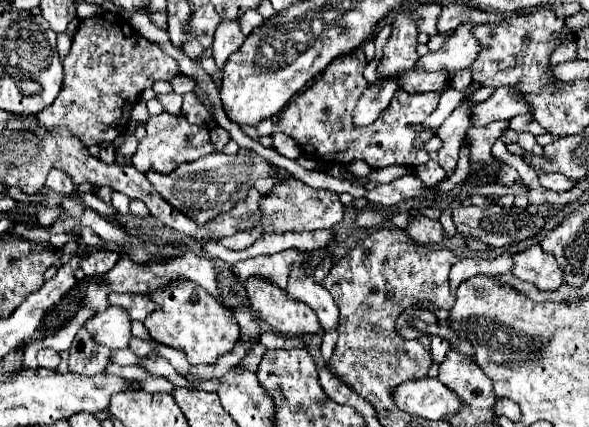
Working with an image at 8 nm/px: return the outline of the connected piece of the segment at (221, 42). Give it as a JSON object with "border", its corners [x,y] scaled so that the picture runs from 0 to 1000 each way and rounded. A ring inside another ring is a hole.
{"border":[[[374,52],[363,80],[363,103],[360,103],[360,122],[363,122],[360,136],[367,141],[370,164],[377,164],[390,126],[397,126],[411,108],[414,89],[418,84],[407,75],[404,52]]]}

